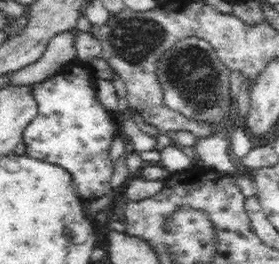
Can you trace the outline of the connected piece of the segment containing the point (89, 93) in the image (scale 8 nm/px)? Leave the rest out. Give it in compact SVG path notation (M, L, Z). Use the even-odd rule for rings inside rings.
M71 62L64 66L53 79L42 81L34 87L34 96L38 101L38 117L26 127L23 143L26 145L26 153L34 158L48 160L50 163L70 170L74 174L77 191L82 197L89 200L100 197L113 189L110 186L110 179L114 175L114 161L110 159L110 145L120 134L118 121L115 115L106 110L96 97L96 81L87 75L87 65Z

